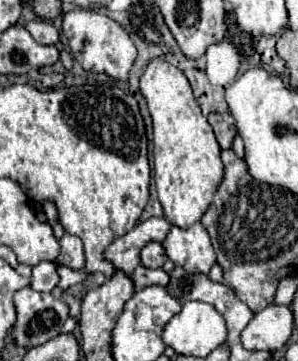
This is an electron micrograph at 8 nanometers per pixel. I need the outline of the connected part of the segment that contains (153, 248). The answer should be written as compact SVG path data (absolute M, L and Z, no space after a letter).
M158 242L146 244L146 248L142 248L142 252L140 252L140 258L142 258L142 264L148 268L160 268L168 260L162 244L158 244Z

